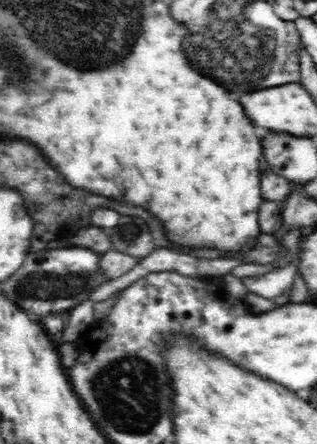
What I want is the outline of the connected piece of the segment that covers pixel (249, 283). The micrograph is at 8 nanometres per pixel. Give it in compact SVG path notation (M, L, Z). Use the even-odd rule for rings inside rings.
M287 265L283 268L272 268L258 276L240 278L240 280L248 292L272 300L274 297L280 296L284 290L291 288L296 271L297 268Z

